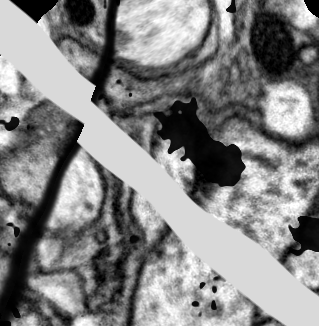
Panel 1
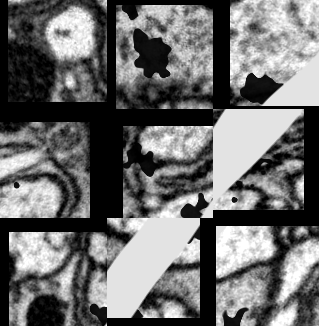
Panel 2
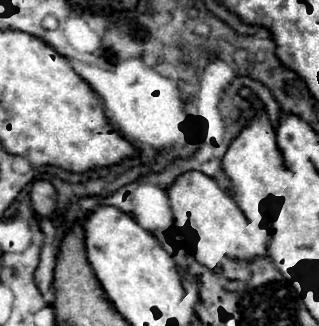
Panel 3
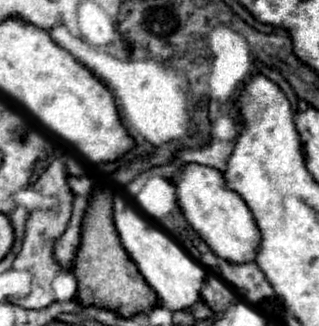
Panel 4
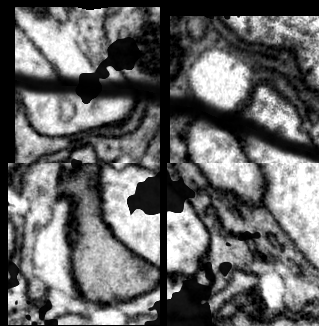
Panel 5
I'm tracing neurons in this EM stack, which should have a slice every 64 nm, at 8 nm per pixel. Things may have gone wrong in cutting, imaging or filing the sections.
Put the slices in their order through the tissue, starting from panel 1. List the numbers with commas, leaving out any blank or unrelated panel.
1, 2, 5, 4, 3

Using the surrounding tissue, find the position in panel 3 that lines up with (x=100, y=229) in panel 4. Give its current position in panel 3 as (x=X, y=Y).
(x=66, y=260)

